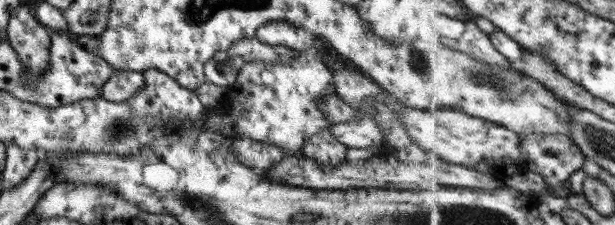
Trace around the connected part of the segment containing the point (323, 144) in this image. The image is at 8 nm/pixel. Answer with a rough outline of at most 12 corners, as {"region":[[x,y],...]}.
{"region":[[329,125],[306,139],[300,152],[321,165],[341,165],[346,147]]}

